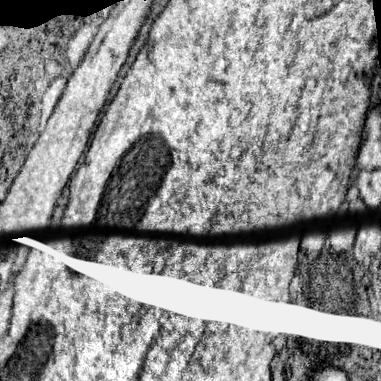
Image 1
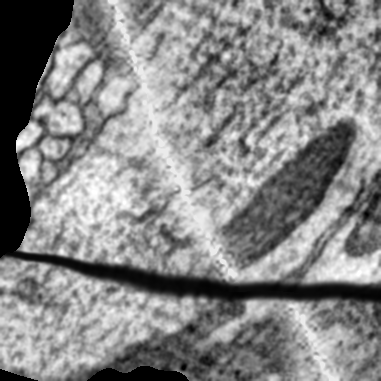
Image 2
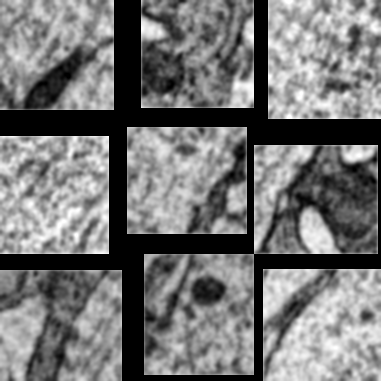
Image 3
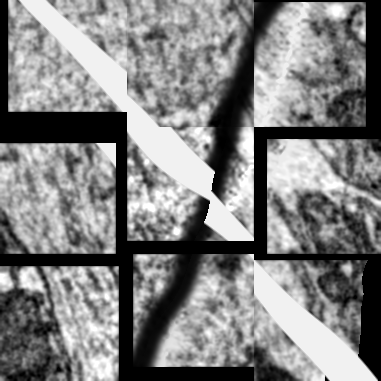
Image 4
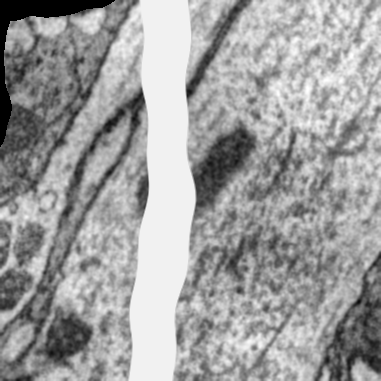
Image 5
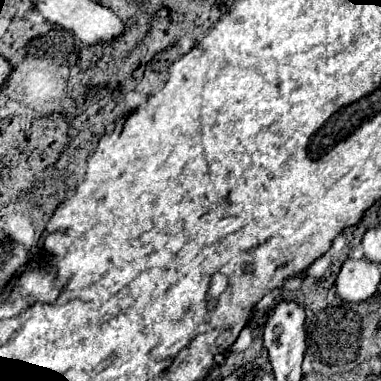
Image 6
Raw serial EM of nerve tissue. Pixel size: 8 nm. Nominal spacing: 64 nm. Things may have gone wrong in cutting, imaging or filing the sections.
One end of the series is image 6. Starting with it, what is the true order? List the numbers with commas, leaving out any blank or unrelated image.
6, 3, 5, 1, 4, 2

